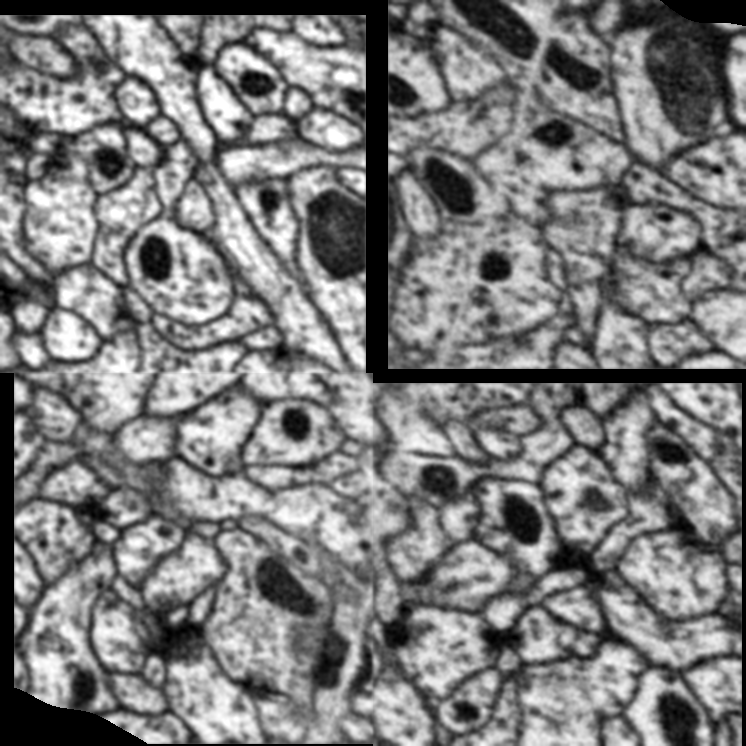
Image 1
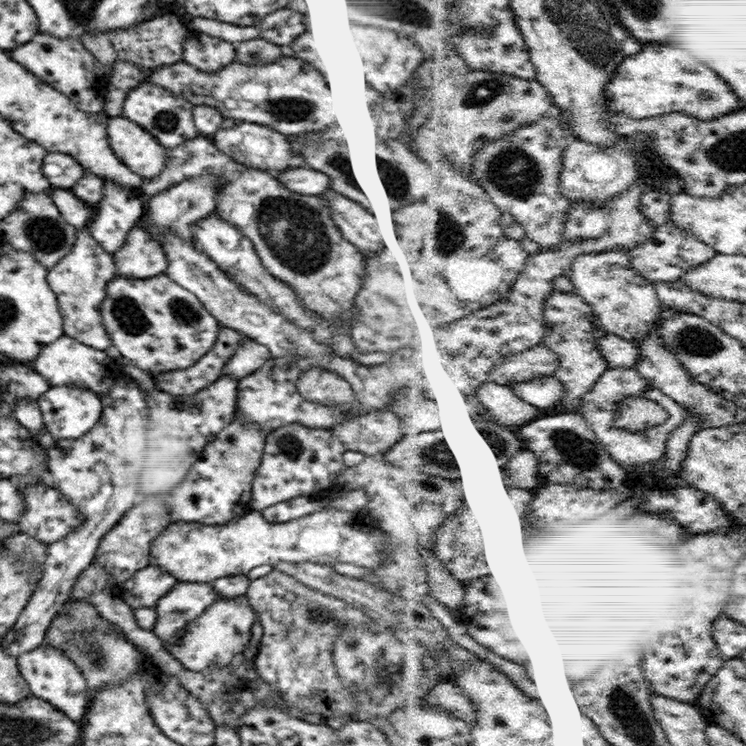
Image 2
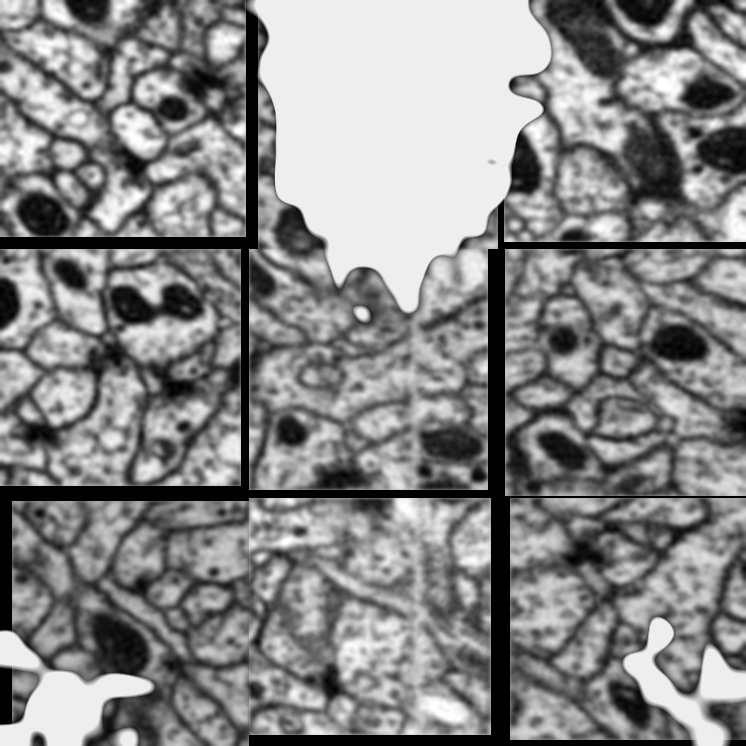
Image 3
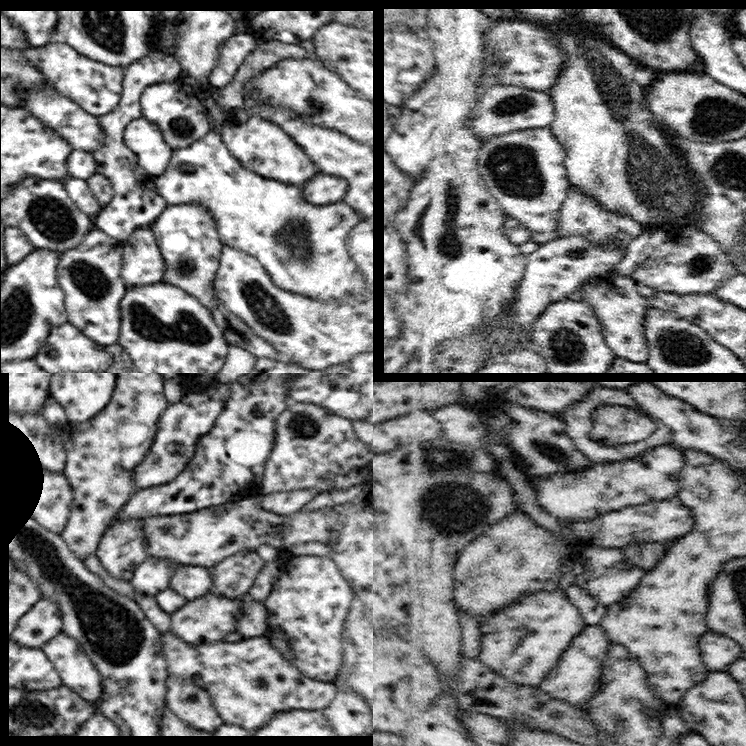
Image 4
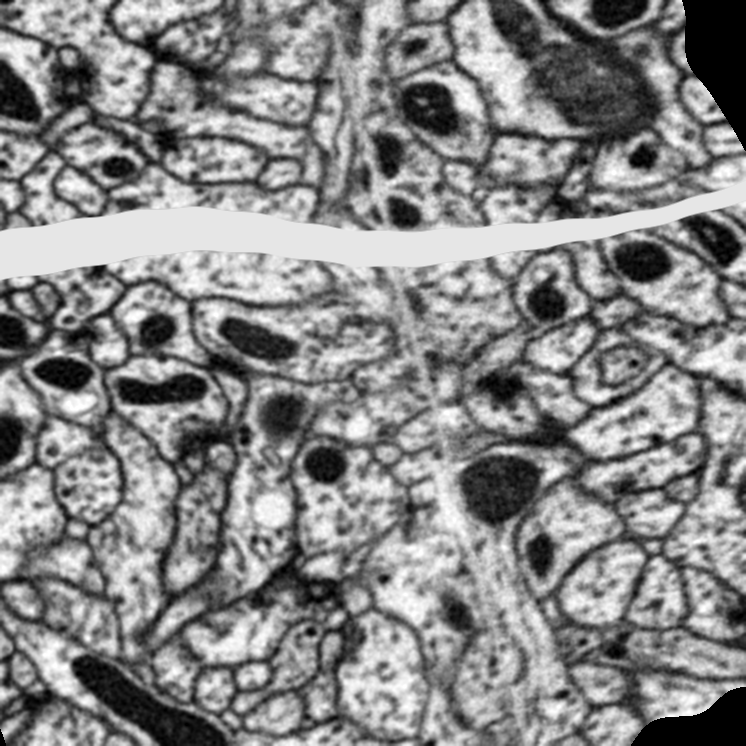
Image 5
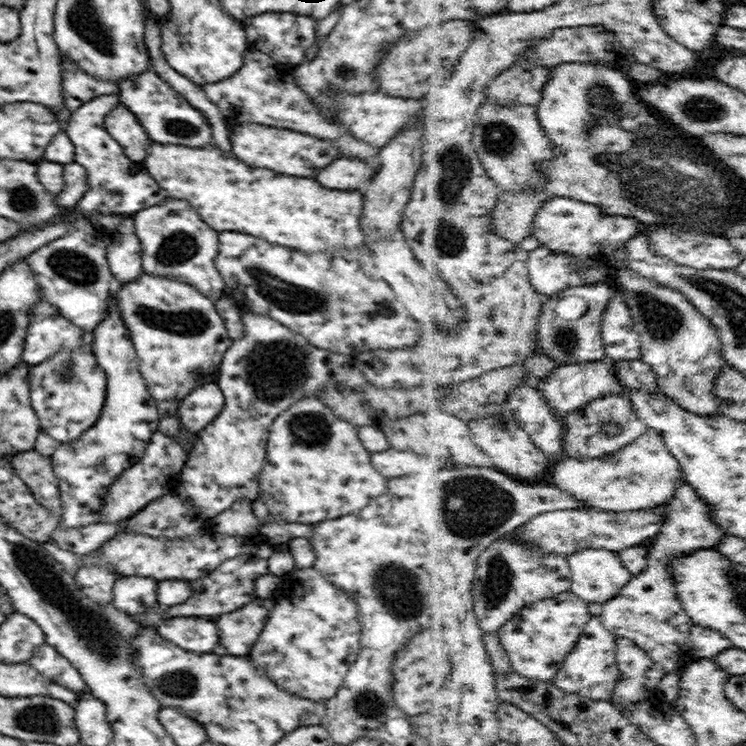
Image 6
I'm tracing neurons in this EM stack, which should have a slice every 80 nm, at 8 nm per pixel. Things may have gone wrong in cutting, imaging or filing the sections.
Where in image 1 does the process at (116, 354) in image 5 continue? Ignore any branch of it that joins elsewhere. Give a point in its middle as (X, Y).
(194, 211)

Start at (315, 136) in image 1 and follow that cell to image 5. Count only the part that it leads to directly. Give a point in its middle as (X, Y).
(199, 159)

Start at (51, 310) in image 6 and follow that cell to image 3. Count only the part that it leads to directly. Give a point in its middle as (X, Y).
(56, 345)

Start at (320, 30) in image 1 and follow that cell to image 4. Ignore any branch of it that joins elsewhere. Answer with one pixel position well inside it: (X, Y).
(232, 57)

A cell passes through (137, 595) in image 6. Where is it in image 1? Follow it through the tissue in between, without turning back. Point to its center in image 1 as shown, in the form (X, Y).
(123, 507)

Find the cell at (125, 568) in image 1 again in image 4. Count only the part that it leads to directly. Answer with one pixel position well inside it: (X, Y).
(193, 583)

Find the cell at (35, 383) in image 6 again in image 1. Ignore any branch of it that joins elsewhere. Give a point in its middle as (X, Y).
(69, 338)

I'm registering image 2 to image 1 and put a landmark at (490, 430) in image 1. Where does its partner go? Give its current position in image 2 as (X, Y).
(515, 378)

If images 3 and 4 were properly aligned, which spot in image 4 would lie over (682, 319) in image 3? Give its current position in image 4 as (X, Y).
(689, 330)

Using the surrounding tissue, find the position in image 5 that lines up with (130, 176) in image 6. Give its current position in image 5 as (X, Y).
(92, 280)

